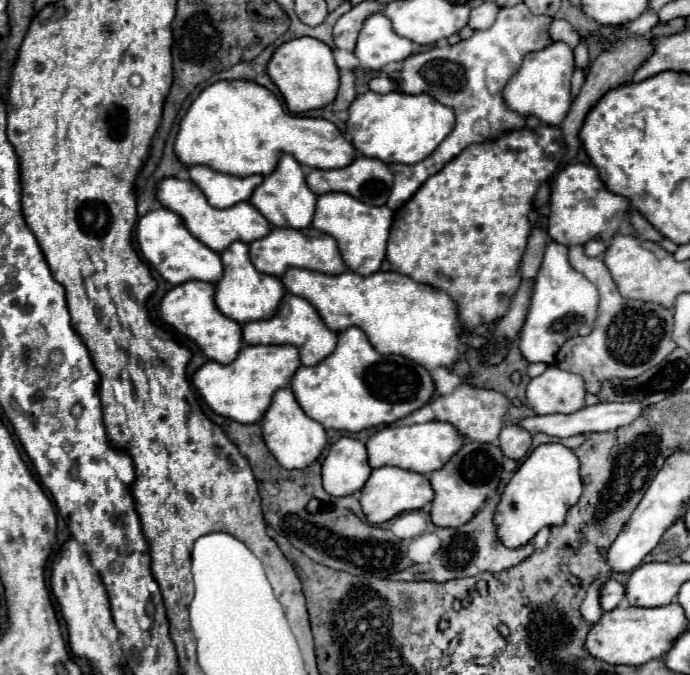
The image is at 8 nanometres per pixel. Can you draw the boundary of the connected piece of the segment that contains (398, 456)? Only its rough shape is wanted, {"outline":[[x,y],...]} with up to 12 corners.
{"outline":[[452,424],[382,428],[368,440],[372,468],[440,470],[462,448]]}

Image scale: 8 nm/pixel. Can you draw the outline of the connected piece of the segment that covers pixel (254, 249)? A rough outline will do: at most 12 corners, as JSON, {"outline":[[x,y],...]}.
{"outline":[[272,228],[250,244],[258,272],[348,270],[338,242],[316,228]]}

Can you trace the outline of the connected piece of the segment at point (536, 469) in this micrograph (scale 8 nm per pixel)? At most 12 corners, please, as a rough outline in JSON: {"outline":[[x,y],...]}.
{"outline":[[530,452],[496,508],[498,538],[518,548],[560,526],[582,494],[576,454]]}

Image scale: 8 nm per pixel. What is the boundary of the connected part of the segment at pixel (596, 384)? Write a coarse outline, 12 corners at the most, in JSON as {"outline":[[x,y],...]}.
{"outline":[[570,246],[600,292],[592,334],[570,338],[558,366],[604,380],[638,378],[674,348],[674,314],[628,300],[602,258]]}

